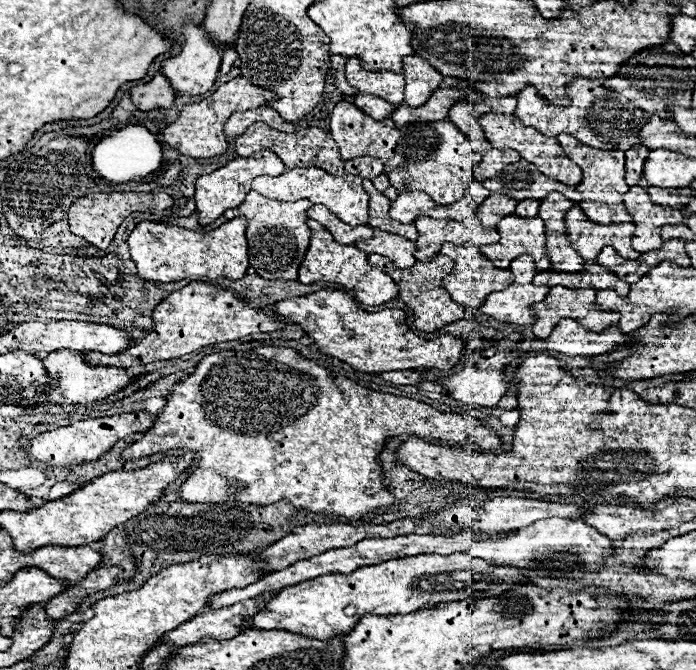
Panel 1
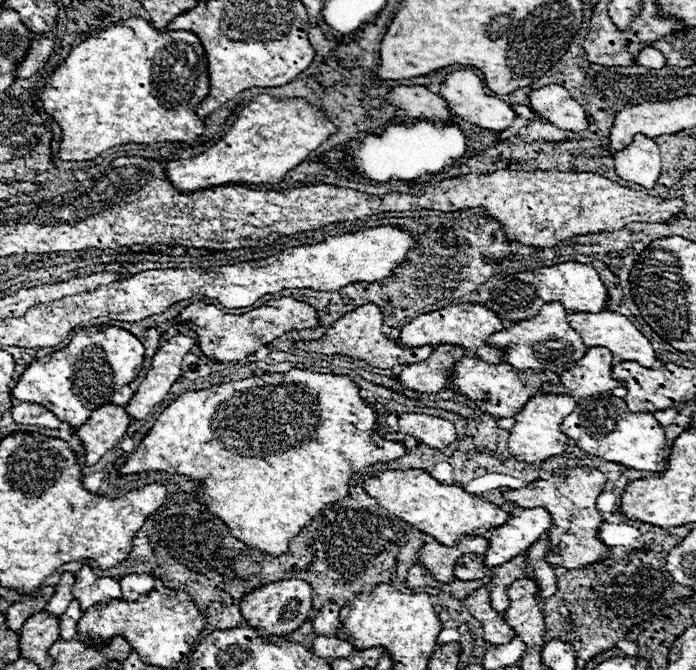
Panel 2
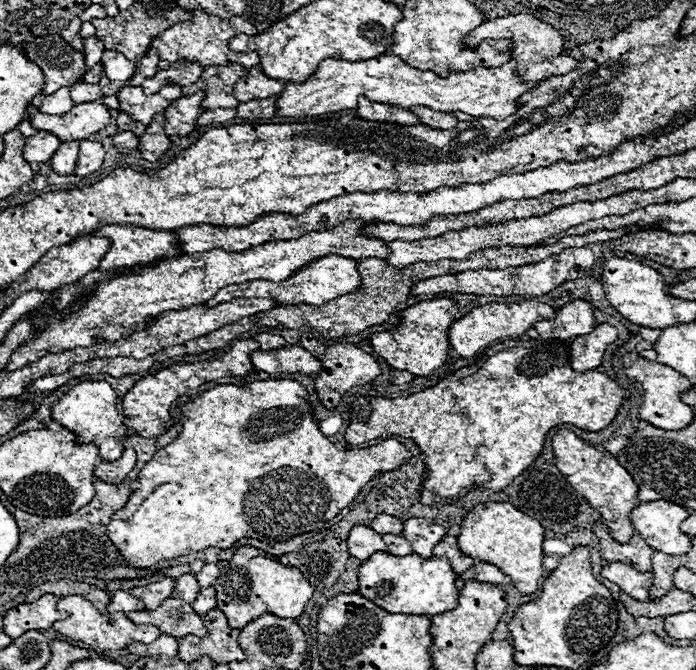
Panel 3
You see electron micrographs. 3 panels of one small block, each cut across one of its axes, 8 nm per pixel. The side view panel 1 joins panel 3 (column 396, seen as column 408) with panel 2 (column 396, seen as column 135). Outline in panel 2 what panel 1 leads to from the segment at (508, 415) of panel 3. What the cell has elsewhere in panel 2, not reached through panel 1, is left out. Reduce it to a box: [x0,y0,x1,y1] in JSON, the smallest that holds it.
[120,370,406,556]

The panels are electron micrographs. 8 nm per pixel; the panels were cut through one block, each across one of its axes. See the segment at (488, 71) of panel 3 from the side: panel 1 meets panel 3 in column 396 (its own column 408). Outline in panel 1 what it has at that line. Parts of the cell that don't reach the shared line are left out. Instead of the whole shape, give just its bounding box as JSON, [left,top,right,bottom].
[404,56,442,108]

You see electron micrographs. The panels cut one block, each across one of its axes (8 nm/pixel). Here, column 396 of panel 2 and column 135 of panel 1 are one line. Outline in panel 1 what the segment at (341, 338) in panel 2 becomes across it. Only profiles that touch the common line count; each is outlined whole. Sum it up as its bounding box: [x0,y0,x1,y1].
[84,282,286,366]

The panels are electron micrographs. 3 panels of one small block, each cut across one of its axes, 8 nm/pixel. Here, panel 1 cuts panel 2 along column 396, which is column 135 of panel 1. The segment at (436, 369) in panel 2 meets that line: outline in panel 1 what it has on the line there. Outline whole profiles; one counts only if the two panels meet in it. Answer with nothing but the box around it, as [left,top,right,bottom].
[38,350,136,404]

